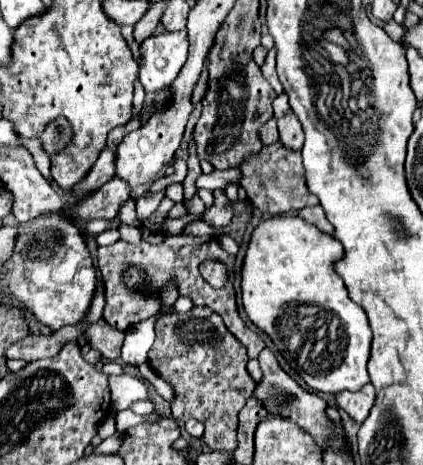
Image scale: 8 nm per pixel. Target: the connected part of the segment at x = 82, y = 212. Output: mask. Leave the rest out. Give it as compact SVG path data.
M114 176L108 184L98 188L94 196L78 202L74 208L66 210L66 214L70 216L72 222L78 222L78 216L80 216L80 222L90 222L98 218L112 220L128 198L130 198L128 184L122 178Z

